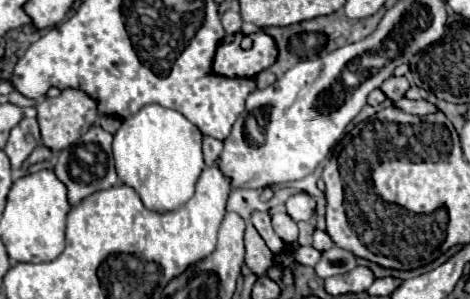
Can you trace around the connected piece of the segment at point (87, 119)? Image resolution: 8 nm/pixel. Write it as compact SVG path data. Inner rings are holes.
M65 88L57 98L45 98L43 104L37 104L37 120L39 120L39 128L41 128L41 140L47 148L51 148L53 152L59 152L67 146L71 146L73 142L77 142L87 130L89 126L95 122L97 118L97 106L99 102L95 98L91 98L89 94L85 94L83 90L77 88Z

